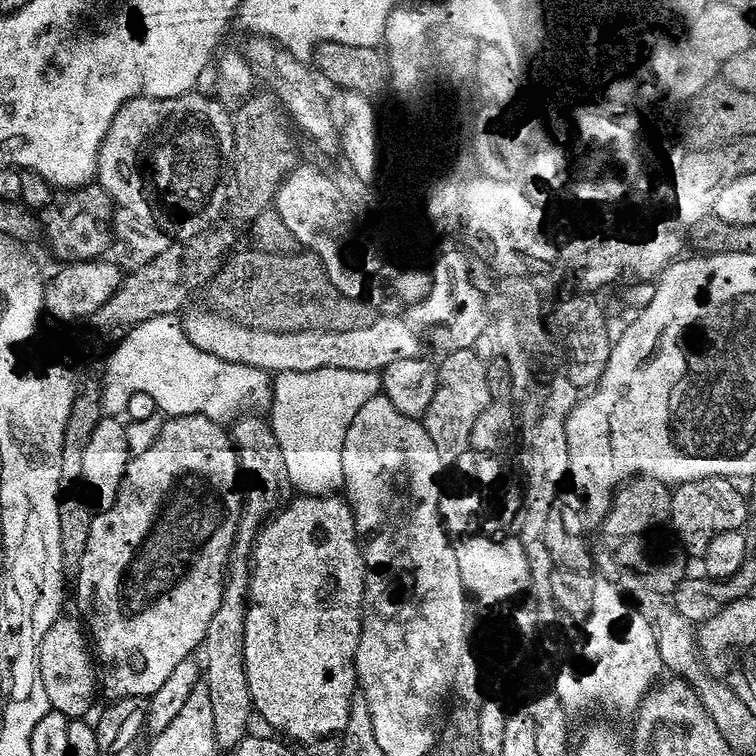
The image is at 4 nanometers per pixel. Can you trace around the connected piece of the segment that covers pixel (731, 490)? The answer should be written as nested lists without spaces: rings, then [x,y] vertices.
[[[715,476],[677,484],[671,489],[670,528],[676,531],[676,536],[680,539],[681,544],[679,547],[689,557],[703,558],[710,542],[714,542],[714,538],[718,534],[722,534],[726,530],[745,527],[744,523],[748,520],[748,500],[732,484],[735,483],[731,479]]]

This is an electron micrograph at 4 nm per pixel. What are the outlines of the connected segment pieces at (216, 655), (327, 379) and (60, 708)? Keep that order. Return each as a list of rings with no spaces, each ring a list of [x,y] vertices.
[[[236,558],[229,563],[224,601],[208,624],[208,633],[204,635],[202,645],[202,653],[204,652],[205,658],[208,659],[208,668],[206,664],[202,680],[210,694],[210,707],[214,709],[216,743],[224,750],[231,750],[243,742],[244,737],[248,735],[248,720],[254,711],[244,669],[244,609],[249,575],[250,564],[247,559]]]
[[[323,368],[281,372],[272,383],[270,423],[286,461],[293,489],[306,496],[331,496],[344,486],[342,446],[350,422],[380,392],[380,372]]]
[[[61,615],[43,635],[39,646],[39,672],[49,707],[68,719],[83,719],[92,704],[94,688],[98,686],[98,672],[90,642],[77,618]]]

